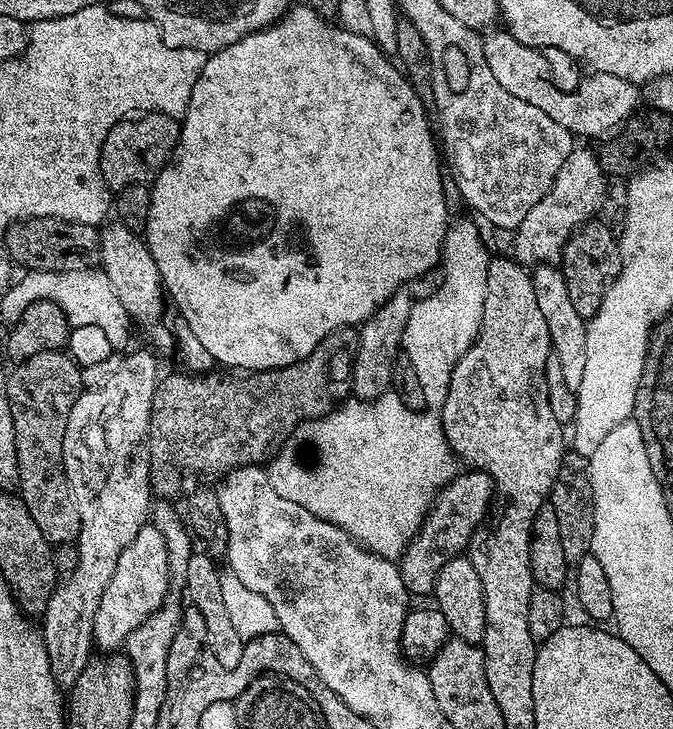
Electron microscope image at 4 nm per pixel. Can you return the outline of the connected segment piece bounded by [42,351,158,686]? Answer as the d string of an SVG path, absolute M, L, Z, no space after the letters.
M129 351L128 357L121 359L117 368L110 377L106 378L103 384L97 388L90 388L81 391L78 399L74 402L74 406L70 410L70 418L66 422L66 434L62 438L62 458L64 459L64 473L68 479L68 489L72 492L72 501L76 504L76 513L80 519L80 535L74 541L74 547L77 550L77 565L74 570L67 573L57 583L56 589L50 594L50 602L44 608L42 619L44 619L44 628L42 627L42 635L44 637L44 645L48 651L50 658L50 666L52 673L56 679L56 683L61 686L71 686L75 684L78 674L82 674L82 670L89 662L90 653L93 651L94 641L92 634L94 632L94 614L98 614L98 602L102 602L102 594L106 590L106 586L110 583L110 577L114 575L114 566L118 566L118 558L122 554L122 550L126 550L126 546L130 546L130 542L134 542L134 538L138 534L138 530L146 527L150 520L150 509L154 504L154 493L152 491L152 479L150 478L150 470L152 463L148 457L148 427L150 426L150 414L152 413L152 395L158 383L158 375L156 376L156 360L148 352L132 352Z

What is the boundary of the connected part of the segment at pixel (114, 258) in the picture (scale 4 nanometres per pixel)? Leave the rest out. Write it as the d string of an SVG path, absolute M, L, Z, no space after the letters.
M122 223L111 224L113 225L103 230L96 242L97 249L100 248L98 262L101 271L106 274L113 289L117 291L129 319L139 327L154 326L159 322L164 312L164 304L166 305L166 294L158 274L157 263L154 262L141 235L132 232Z

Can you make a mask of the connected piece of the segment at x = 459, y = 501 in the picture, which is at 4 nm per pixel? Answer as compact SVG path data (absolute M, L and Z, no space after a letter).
M468 470L468 473L457 475L447 486L440 490L432 506L424 517L424 524L416 533L416 539L408 545L398 561L400 577L404 590L409 597L433 595L436 586L436 572L453 556L461 555L472 541L480 520L480 513L487 504L488 484L485 475L479 470Z

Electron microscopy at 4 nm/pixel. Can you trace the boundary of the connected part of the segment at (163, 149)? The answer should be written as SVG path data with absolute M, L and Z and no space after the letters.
M161 112L140 114L115 124L102 142L100 155L100 173L109 189L119 190L131 184L151 185L176 151L176 143L180 141L180 126L181 121L177 117Z

